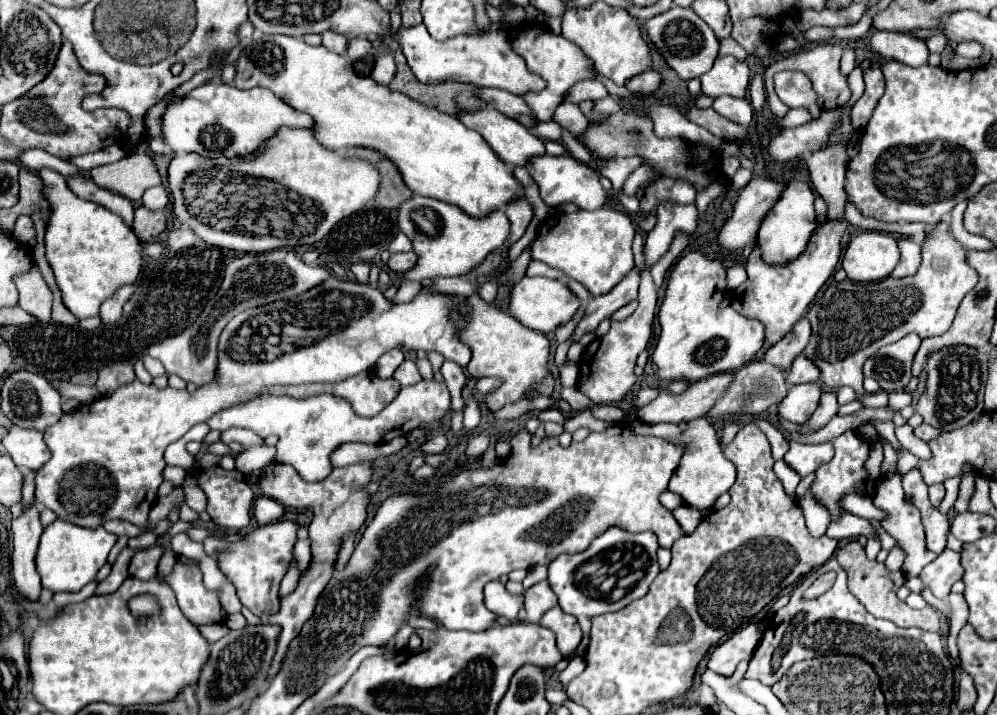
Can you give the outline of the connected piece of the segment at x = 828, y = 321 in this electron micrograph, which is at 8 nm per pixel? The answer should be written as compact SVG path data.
M943 220L925 234L925 238L921 242L923 260L921 260L921 266L915 276L907 276L907 278L889 276L881 282L871 282L871 284L859 284L859 282L851 282L851 280L833 282L823 292L823 296L811 304L809 322L813 328L813 336L807 344L807 350L803 350L803 354L817 364L817 368L821 370L821 382L827 388L837 390L841 386L849 386L857 392L857 398L861 398L865 394L861 368L863 368L865 360L869 356L873 356L881 346L893 344L911 332L919 334L921 338L929 338L929 336L939 336L949 330L961 300L977 284L977 272L967 264L967 250L951 236L949 230L951 230L949 222Z

